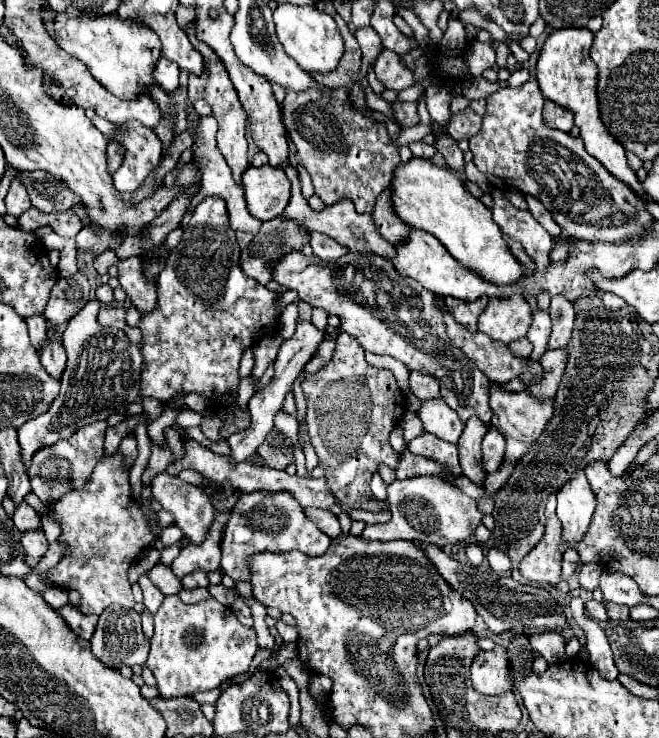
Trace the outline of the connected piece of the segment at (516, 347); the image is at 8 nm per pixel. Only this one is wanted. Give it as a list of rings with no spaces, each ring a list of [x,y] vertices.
[[[527,338],[513,342],[513,346],[509,346],[509,348],[513,350],[513,354],[515,354],[515,356],[521,356],[523,360],[525,360],[525,358],[531,354],[531,350],[533,350],[533,346],[529,344],[529,340],[527,340]]]

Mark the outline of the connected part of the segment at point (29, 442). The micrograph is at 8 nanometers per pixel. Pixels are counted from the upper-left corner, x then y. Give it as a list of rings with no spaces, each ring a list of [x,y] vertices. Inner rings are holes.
[[[91,300],[73,320],[69,320],[61,336],[61,344],[67,352],[67,366],[59,380],[61,392],[45,414],[27,420],[17,430],[25,468],[39,448],[69,438],[81,426],[105,420],[111,414],[121,414],[127,410],[129,404],[137,402],[143,362],[141,350],[129,342],[123,330],[101,326],[97,322],[99,308],[101,304],[97,300]]]

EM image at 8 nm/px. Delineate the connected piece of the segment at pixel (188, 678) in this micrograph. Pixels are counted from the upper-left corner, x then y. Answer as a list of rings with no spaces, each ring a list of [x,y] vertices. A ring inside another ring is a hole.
[[[165,596],[163,604],[155,612],[155,634],[151,638],[151,652],[147,668],[157,678],[157,690],[161,698],[193,696],[199,690],[213,690],[227,678],[249,672],[249,666],[259,650],[255,628],[243,626],[229,606],[223,606],[215,598],[207,598],[199,604],[183,604],[177,596]]]

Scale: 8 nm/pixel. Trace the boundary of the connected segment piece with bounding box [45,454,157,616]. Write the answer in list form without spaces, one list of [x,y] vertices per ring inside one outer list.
[[[121,454],[103,456],[91,474],[91,482],[85,488],[67,492],[61,500],[51,504],[51,510],[63,526],[59,540],[67,544],[67,552],[63,560],[47,572],[45,578],[49,586],[79,590],[79,610],[83,614],[99,616],[111,604],[133,608],[135,600],[127,570],[135,556],[151,544],[157,534],[131,496],[129,474],[121,468]]]

